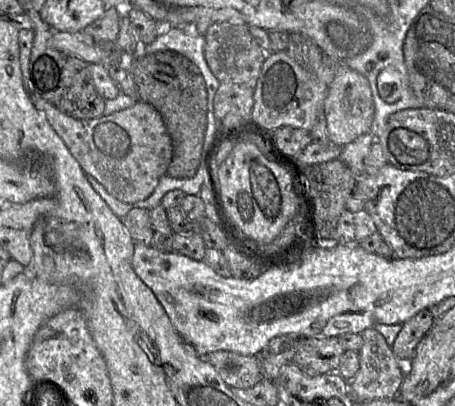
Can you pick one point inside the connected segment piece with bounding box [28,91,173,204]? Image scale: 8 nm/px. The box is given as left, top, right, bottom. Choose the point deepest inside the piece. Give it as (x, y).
(127, 152)

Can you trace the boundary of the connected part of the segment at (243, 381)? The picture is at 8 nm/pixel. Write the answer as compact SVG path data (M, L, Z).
M219 350L205 358L231 388L250 388L263 379L258 355Z

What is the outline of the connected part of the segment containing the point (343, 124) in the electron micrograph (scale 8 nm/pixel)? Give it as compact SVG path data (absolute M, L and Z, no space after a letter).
M340 63L325 99L324 117L330 141L340 147L370 132L374 118L374 102L366 77L349 68L345 63Z

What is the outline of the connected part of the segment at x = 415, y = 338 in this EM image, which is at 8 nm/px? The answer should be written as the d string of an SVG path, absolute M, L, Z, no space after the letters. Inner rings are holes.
M429 308L419 311L403 323L400 332L391 345L398 359L411 359L421 339L432 329L436 322Z

